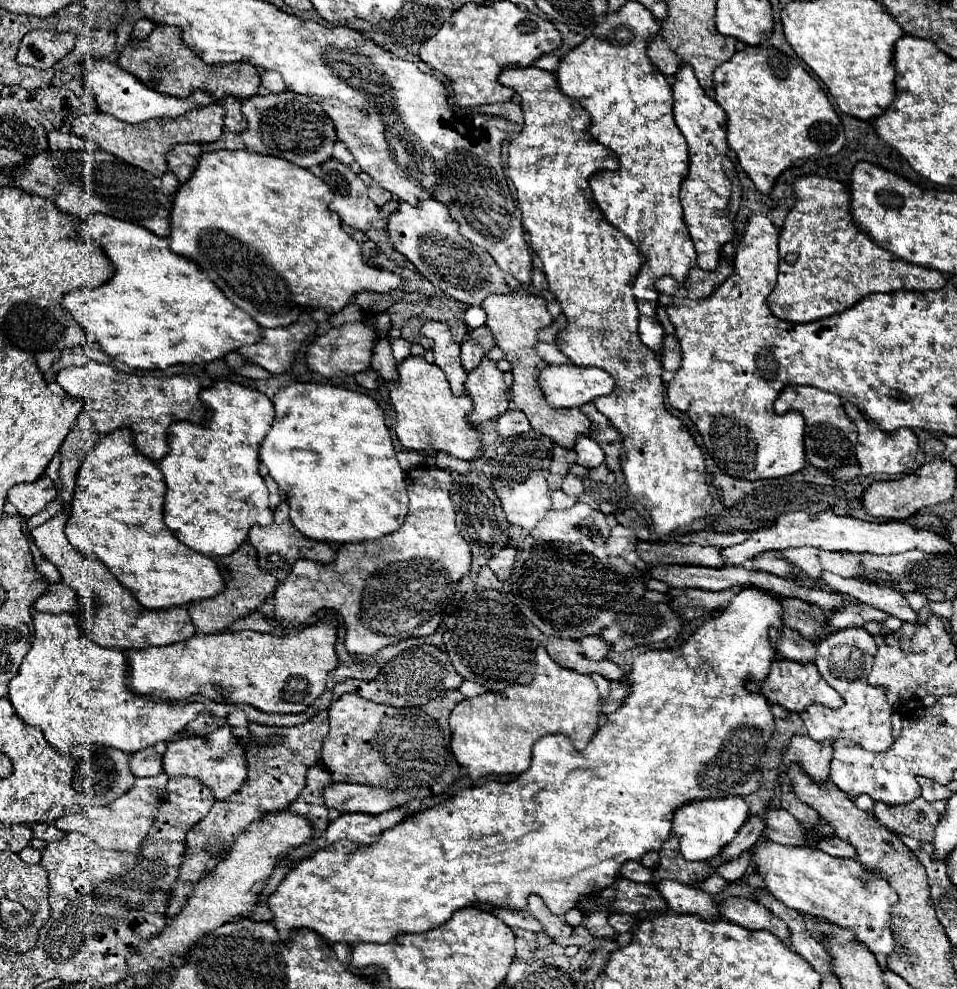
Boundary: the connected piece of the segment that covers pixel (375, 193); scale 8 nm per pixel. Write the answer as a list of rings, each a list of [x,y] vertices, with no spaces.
[[[360,173],[358,175],[366,185],[368,185],[368,189],[370,189],[370,199],[376,203],[376,205],[386,205],[390,199],[392,199],[392,193],[388,193],[386,189],[382,189],[380,185],[376,185],[374,181],[372,181],[372,177],[368,177],[366,173]]]

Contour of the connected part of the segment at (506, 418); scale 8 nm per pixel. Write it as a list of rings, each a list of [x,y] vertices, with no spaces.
[[[510,409],[510,411],[506,411],[504,415],[498,417],[496,427],[498,427],[500,437],[514,437],[514,435],[520,435],[520,433],[528,431],[530,423],[528,423],[528,419],[522,411]]]

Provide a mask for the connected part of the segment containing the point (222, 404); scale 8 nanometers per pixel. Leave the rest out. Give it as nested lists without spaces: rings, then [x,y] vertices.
[[[228,379],[216,381],[212,387],[202,389],[200,401],[208,411],[208,419],[202,425],[178,421],[172,423],[168,429],[170,451],[160,461],[160,471],[164,473],[168,485],[164,501],[164,523],[190,549],[208,557],[212,555],[222,557],[234,553],[244,541],[248,541],[250,527],[272,523],[268,487],[258,473],[260,459],[256,447],[260,447],[260,439],[266,437],[274,421],[274,405],[264,393]]]

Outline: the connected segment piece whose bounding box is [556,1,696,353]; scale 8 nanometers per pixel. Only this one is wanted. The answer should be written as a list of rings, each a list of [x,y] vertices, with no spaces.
[[[626,1],[618,11],[604,15],[604,23],[598,23],[592,35],[582,41],[578,47],[570,49],[556,71],[558,85],[564,95],[572,95],[580,105],[590,113],[592,125],[590,135],[604,143],[608,149],[612,149],[620,159],[618,171],[600,171],[598,175],[590,177],[590,187],[594,193],[594,201],[604,213],[604,217],[618,227],[636,247],[646,255],[646,263],[642,265],[636,283],[634,293],[638,299],[638,311],[640,311],[640,327],[638,335],[646,347],[660,353],[664,329],[660,323],[650,323],[652,319],[646,315],[646,303],[656,303],[658,293],[654,291],[654,281],[658,277],[670,275],[676,281],[686,281],[692,267],[696,267],[696,251],[692,245],[692,239],[688,237],[688,229],[684,229],[682,221],[682,205],[678,201],[678,193],[682,187],[682,181],[688,175],[688,145],[684,135],[680,133],[678,125],[674,123],[672,115],[672,87],[666,81],[666,77],[652,65],[648,59],[648,43],[658,35],[660,23],[652,17],[652,13],[636,3]]]

